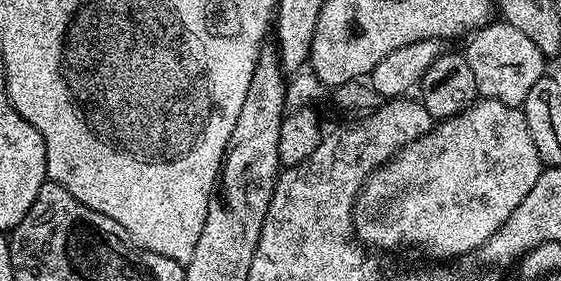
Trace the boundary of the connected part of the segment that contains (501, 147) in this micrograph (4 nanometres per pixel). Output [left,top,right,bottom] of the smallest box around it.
[352,99,541,259]

